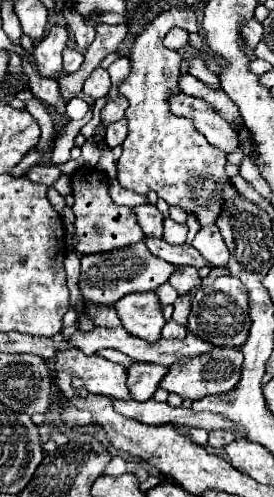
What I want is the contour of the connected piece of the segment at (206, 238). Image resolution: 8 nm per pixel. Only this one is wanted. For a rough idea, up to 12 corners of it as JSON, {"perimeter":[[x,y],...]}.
{"perimeter":[[215,225],[201,227],[191,243],[209,263],[225,265],[229,249]]}

